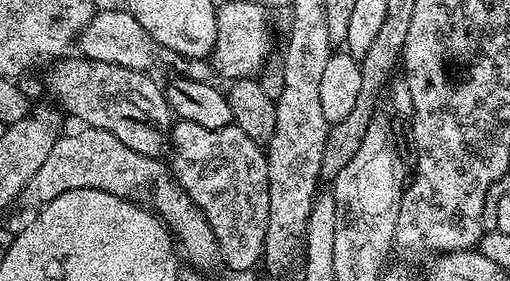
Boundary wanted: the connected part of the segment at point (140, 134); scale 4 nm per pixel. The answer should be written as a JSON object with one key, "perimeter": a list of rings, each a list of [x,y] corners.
{"perimeter":[[[80,54],[65,55],[53,64],[56,65],[48,76],[51,99],[67,115],[69,112],[77,116],[81,125],[114,134],[118,142],[126,142],[138,154],[157,158],[165,155],[174,117],[162,84],[152,74],[110,62],[87,60]]]}

